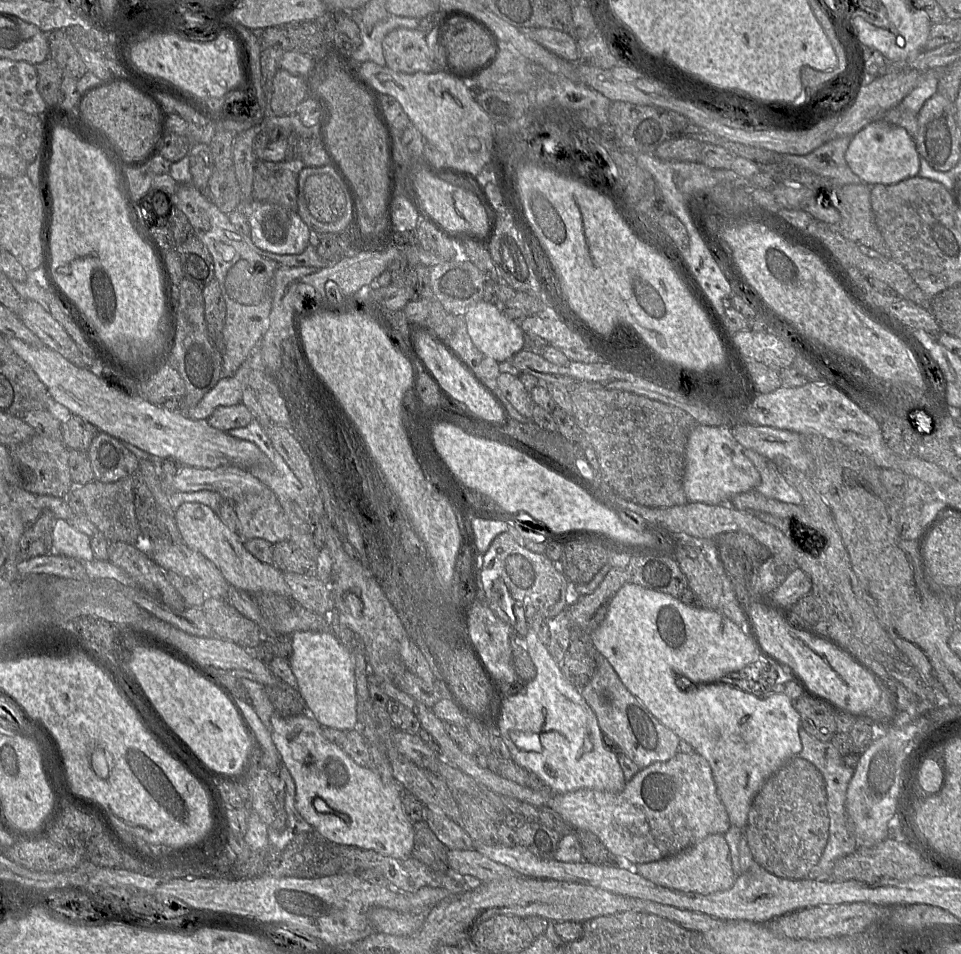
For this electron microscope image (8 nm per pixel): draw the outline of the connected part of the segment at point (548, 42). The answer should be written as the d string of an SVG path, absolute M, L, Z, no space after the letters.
M550 28L520 30L558 57L573 63L580 62L577 40L572 35Z

